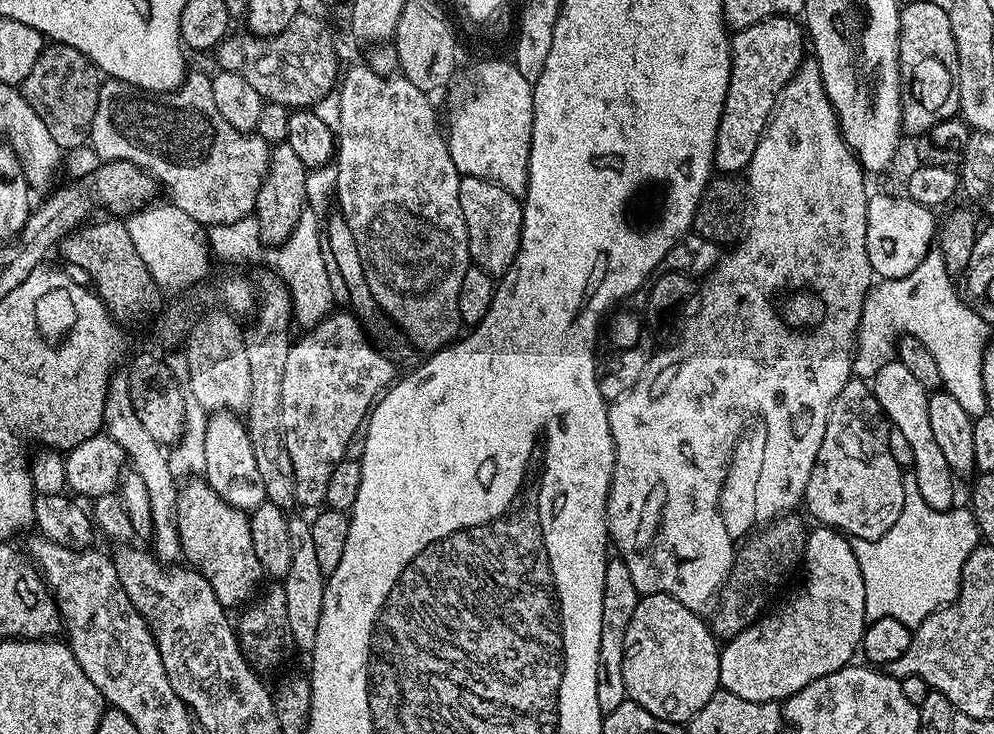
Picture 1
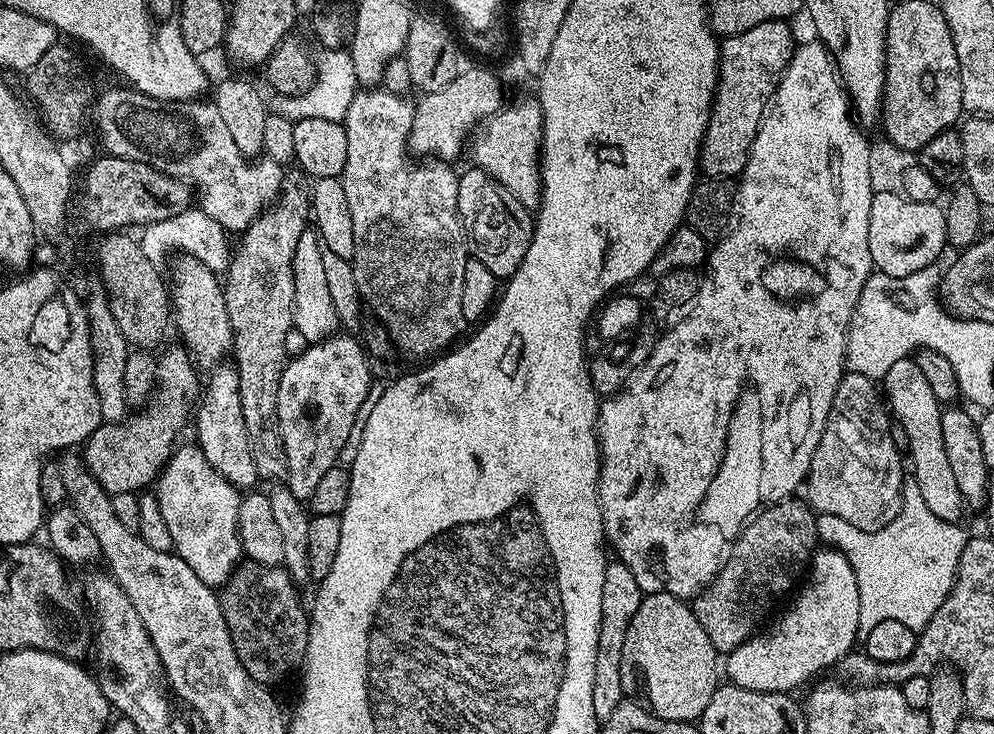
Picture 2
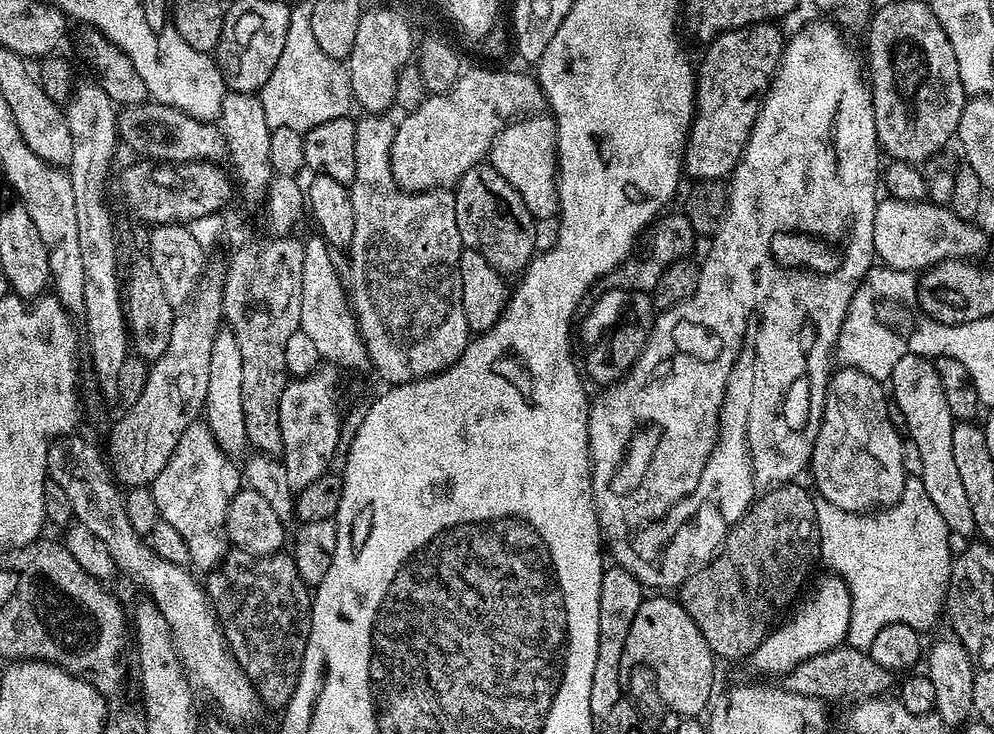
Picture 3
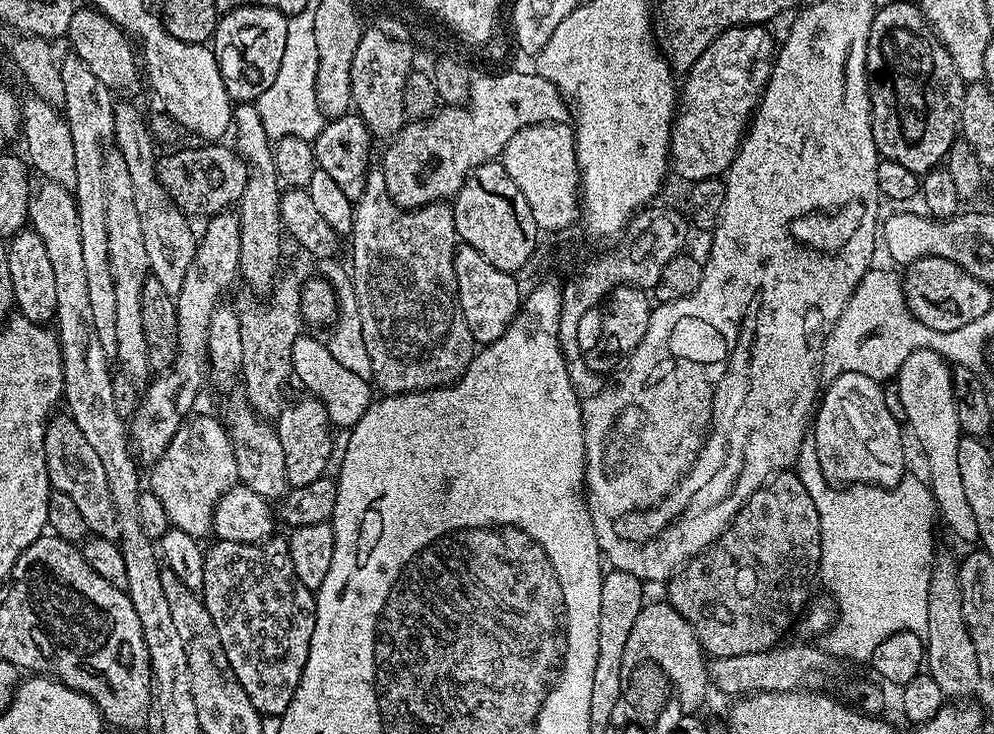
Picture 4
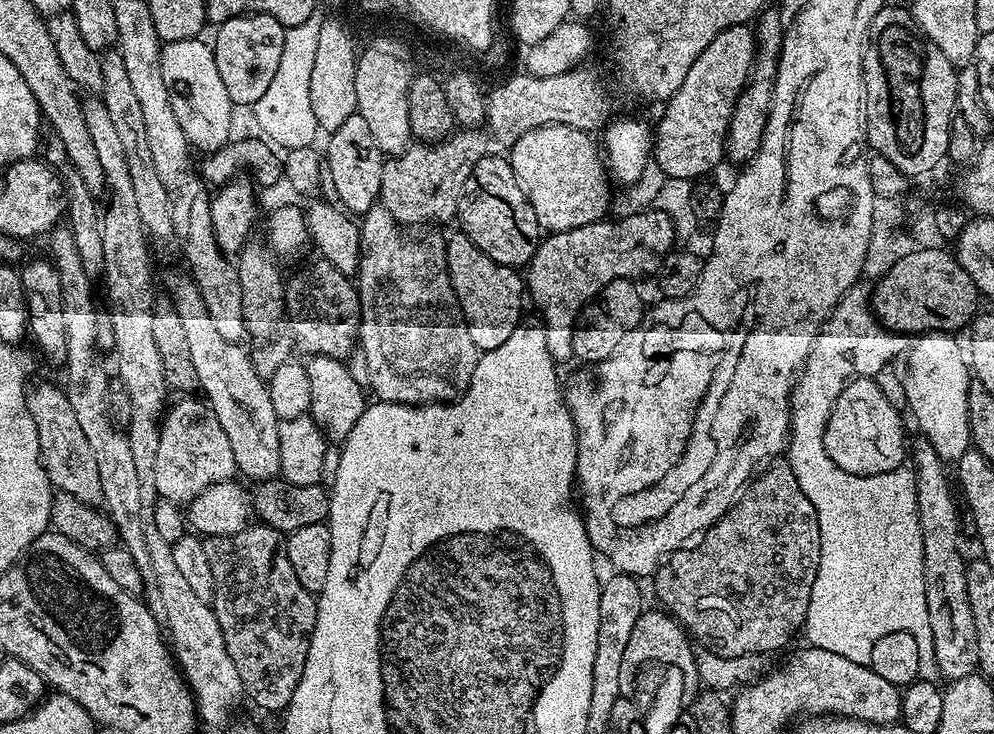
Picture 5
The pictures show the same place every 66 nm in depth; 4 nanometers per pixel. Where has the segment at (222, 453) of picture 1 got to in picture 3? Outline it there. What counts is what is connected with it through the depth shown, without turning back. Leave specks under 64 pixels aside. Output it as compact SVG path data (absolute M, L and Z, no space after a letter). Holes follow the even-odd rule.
M221 330L214 338L210 355L210 382L202 411L203 423L214 434L214 442L230 458L236 458L243 448L249 447L246 422L242 410L242 354L238 351L238 338L231 330Z

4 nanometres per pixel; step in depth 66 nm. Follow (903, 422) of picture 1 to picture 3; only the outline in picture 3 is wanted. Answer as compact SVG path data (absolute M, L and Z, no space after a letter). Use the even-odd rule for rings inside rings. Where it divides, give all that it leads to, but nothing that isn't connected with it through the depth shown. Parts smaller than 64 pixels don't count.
M926 356L898 358L898 366L894 366L890 377L890 396L906 418L907 439L910 444L912 439L912 444L920 455L920 481L926 494L930 494L930 502L934 502L938 514L942 514L942 522L946 522L953 537L975 537L974 513L971 512L970 502L966 499L962 474L958 474L958 466L954 463L954 442L951 440L954 434L954 419L950 407L946 404L942 379L939 378L933 361Z

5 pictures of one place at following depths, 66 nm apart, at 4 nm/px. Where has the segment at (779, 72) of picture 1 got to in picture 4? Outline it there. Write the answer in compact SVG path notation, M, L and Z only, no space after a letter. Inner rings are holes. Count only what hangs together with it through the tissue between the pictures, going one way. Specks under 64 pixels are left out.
M741 24L739 28L731 28L714 42L694 62L694 66L682 80L682 91L678 96L676 118L672 121L672 141L668 147L670 168L687 182L698 180L715 180L723 177L734 162L736 151L746 135L746 129L764 95L764 88L772 76L774 53L777 41L772 41L769 29L763 24Z

